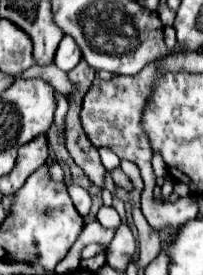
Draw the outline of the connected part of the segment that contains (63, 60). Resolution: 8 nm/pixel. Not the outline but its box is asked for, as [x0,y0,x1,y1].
[54,36,82,72]

